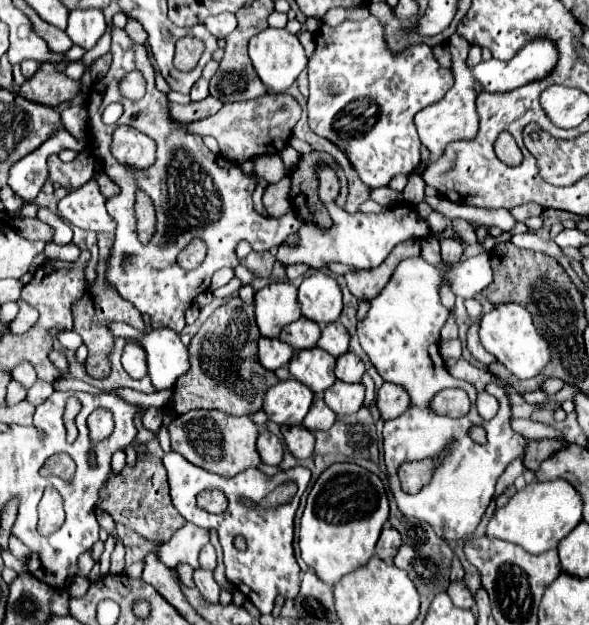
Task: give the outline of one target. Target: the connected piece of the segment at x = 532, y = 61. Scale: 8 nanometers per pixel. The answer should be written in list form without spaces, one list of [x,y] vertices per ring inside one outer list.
[[[537,38],[537,40],[529,42],[525,48],[521,48],[517,52],[517,56],[511,58],[509,62],[501,62],[501,60],[481,62],[471,72],[473,72],[473,76],[479,82],[483,92],[491,92],[491,94],[493,92],[511,92],[519,86],[525,86],[525,84],[533,82],[533,80],[545,78],[551,72],[551,68],[555,66],[555,62],[557,62],[557,50],[555,50],[553,42],[547,40],[547,38]]]

